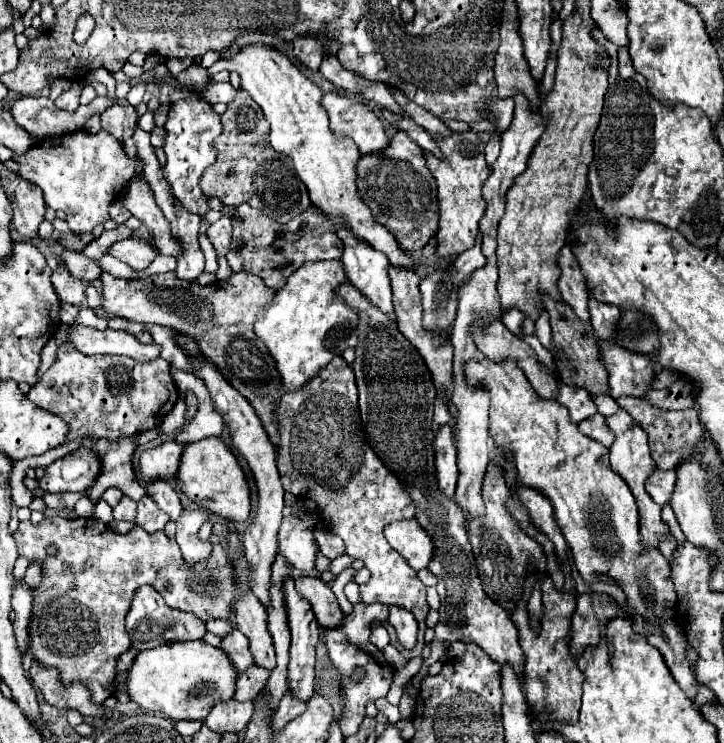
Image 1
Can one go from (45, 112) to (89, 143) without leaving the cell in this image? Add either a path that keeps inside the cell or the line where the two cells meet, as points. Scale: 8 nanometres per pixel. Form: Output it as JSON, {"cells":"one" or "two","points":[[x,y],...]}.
{"cells":"two","points":[[36,142],[41,142],[48,138],[62,136],[62,134],[69,134],[70,132],[75,132],[82,129]]}

